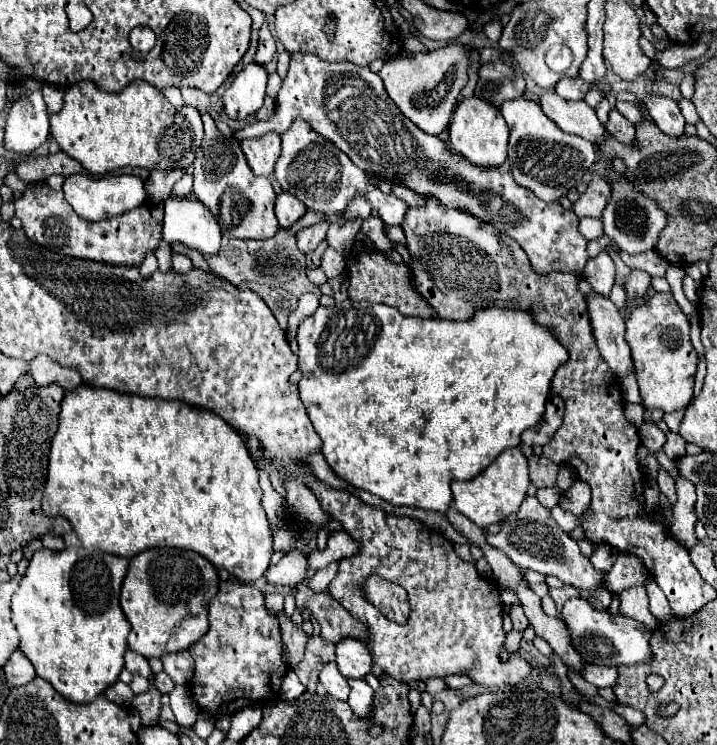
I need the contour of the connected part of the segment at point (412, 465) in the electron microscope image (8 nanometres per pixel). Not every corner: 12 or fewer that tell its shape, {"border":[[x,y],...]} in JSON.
{"border":[[318,307],[300,399],[338,479],[446,513],[544,415],[528,311]]}

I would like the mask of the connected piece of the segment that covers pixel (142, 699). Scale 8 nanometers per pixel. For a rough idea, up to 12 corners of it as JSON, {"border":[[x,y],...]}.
{"border":[[152,683],[136,695],[142,727],[154,727],[160,717],[160,693]]}

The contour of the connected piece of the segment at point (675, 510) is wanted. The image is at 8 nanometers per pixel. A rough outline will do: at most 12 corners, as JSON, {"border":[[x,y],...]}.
{"border":[[676,479],[672,535],[691,549],[698,543],[696,493],[690,481]]}

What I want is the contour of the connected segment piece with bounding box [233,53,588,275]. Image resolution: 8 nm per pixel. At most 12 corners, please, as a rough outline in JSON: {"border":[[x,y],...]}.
{"border":[[304,53],[276,115],[368,175],[468,211],[532,271],[582,275],[578,215],[406,119],[378,73]]}

